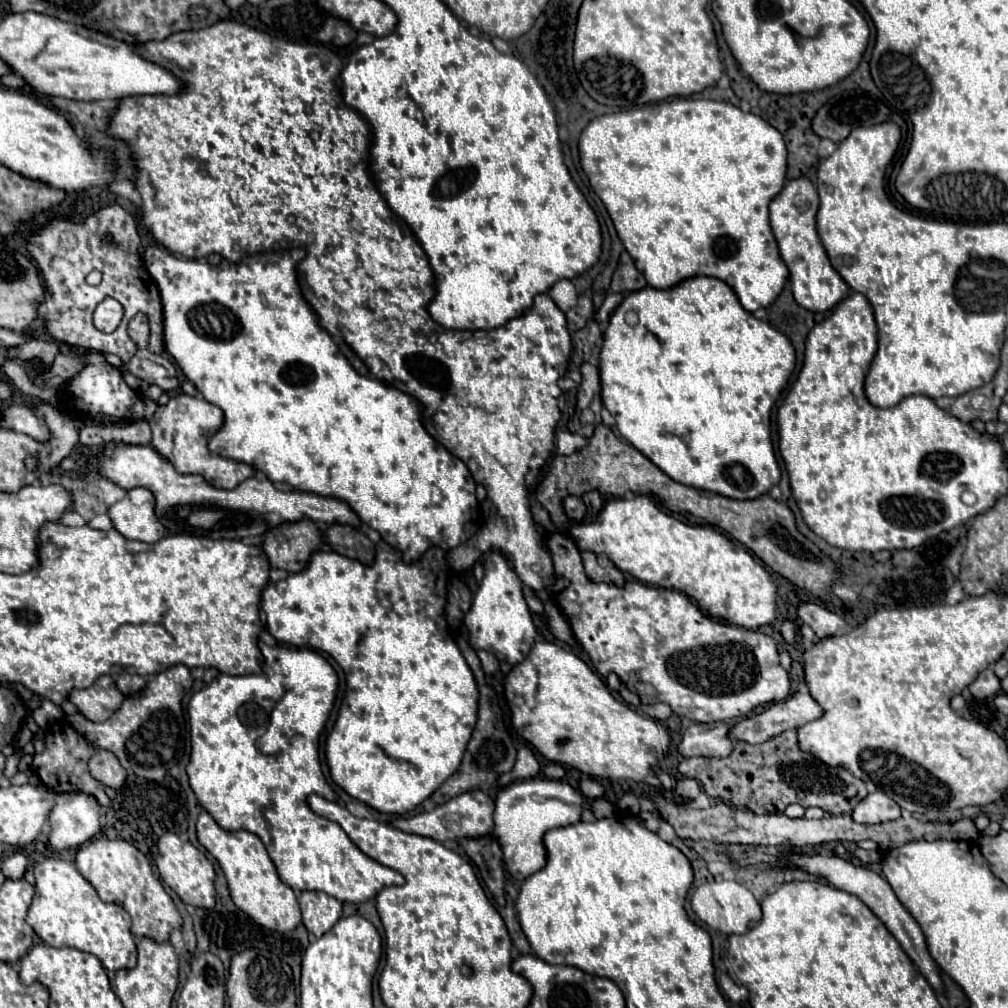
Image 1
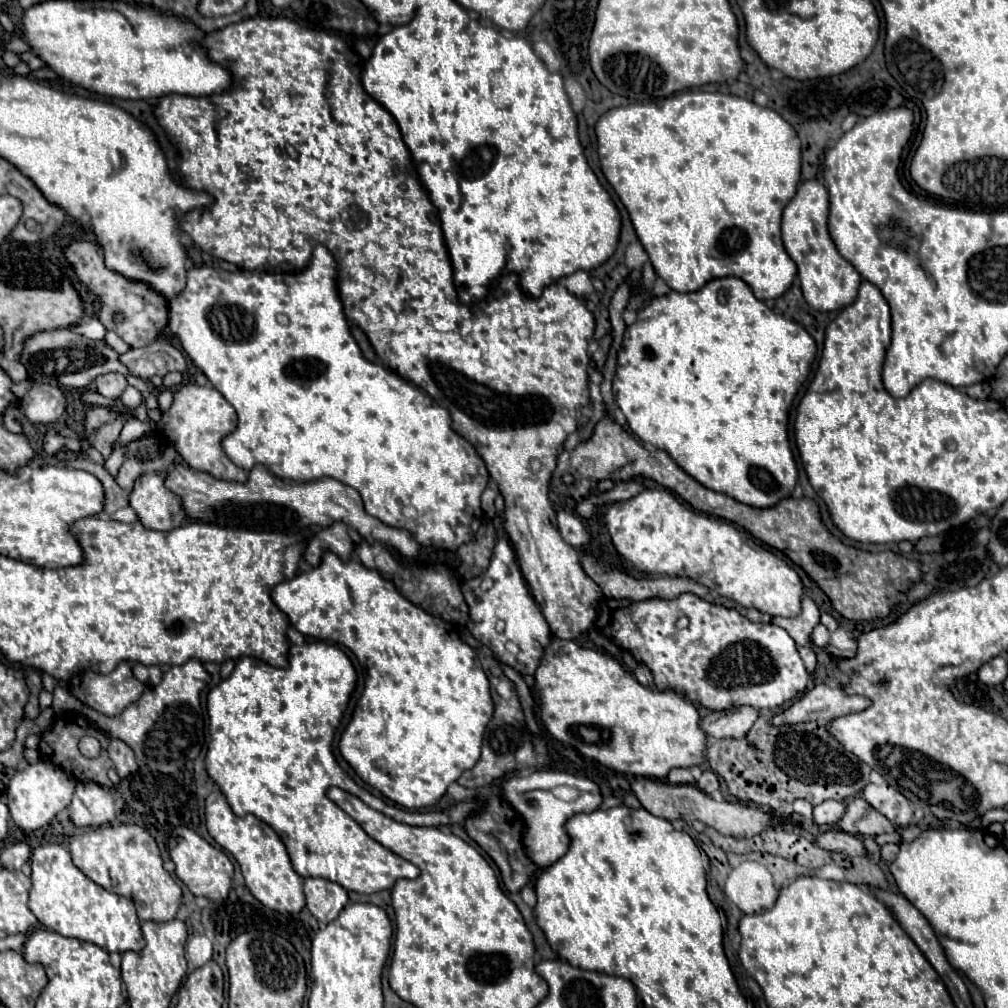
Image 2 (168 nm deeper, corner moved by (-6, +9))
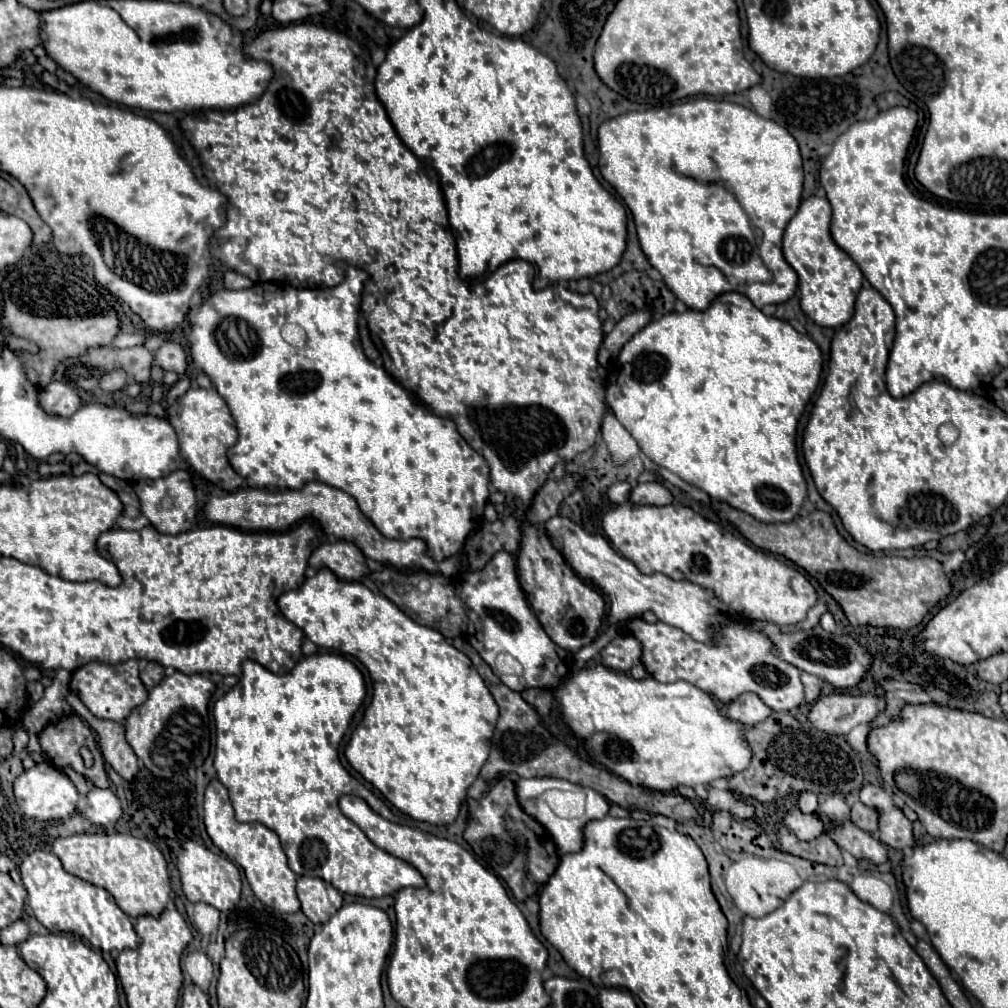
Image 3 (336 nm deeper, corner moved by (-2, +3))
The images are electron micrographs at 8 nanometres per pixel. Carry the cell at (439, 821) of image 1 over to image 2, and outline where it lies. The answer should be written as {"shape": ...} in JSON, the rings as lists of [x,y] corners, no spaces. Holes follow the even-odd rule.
{"shape":[[[317,640],[303,646],[293,644],[288,661],[286,668],[273,668],[245,656],[235,664],[227,680],[207,694],[211,742],[205,768],[209,778],[227,796],[237,816],[253,814],[279,834],[295,872],[303,878],[327,878],[359,894],[387,890],[399,878],[417,878],[419,868],[369,838],[351,816],[325,796],[327,788],[345,786],[343,790],[353,790],[351,794],[359,796],[367,806],[383,810],[393,820],[417,826],[463,822],[483,806],[483,800],[473,796],[441,812],[417,812],[403,810],[357,786],[331,752],[335,726],[339,726],[357,680],[351,660],[335,644]]]}

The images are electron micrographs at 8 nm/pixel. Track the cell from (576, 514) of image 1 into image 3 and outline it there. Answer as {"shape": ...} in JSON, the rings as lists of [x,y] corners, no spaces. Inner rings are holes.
{"shape":[[[643,482],[637,484],[629,496],[633,504],[649,504],[649,506],[667,506],[673,502],[673,494],[659,482]]]}

